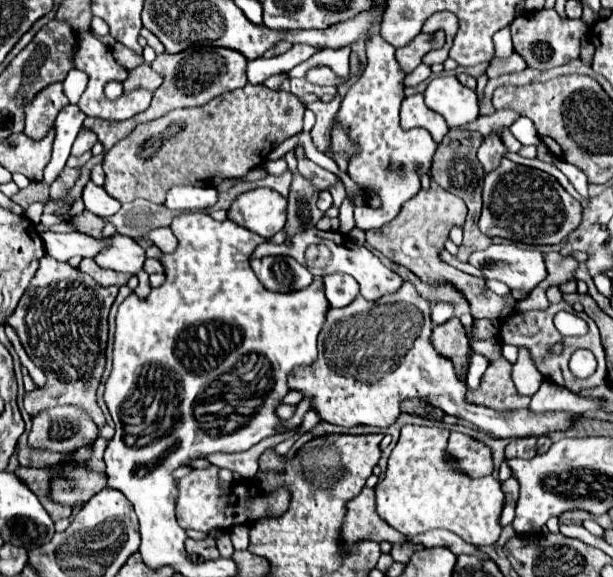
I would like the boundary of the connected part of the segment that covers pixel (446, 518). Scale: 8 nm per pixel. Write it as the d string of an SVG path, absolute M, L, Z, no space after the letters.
M405 425L389 457L385 479L375 487L377 515L403 535L419 535L429 529L449 529L475 547L493 545L499 539L503 491L495 477L471 479L455 471L445 459L443 449L449 439L445 427Z

